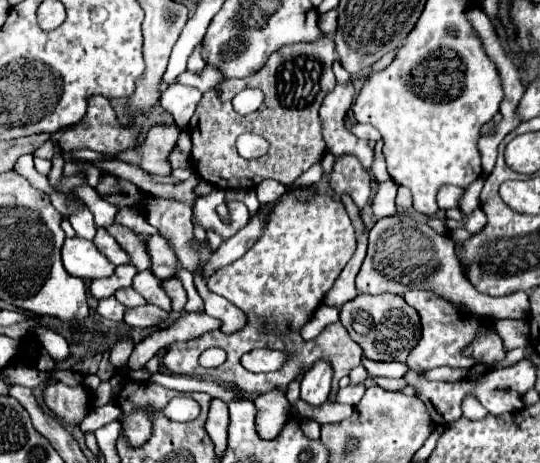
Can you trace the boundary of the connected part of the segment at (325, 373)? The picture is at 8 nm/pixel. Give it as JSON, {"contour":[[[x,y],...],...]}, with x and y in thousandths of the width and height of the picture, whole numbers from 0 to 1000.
{"contour":[[[589,782],[556,825],[556,860],[570,868],[574,877],[596,877],[607,868],[611,847],[611,821],[615,821],[615,795],[604,782]]]}

